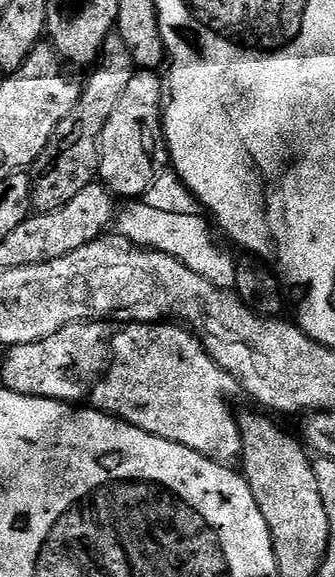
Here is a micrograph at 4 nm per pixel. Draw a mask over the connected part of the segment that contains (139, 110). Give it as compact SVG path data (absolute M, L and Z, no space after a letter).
M152 70L133 71L130 82L106 118L98 141L96 175L117 198L140 198L158 173L156 151L162 148L162 80Z

